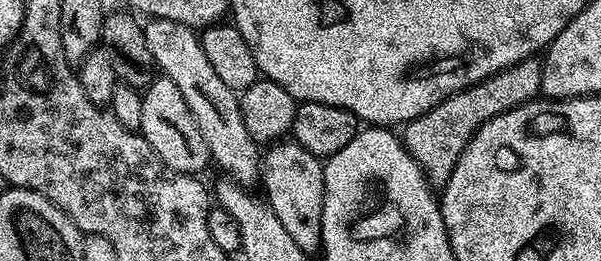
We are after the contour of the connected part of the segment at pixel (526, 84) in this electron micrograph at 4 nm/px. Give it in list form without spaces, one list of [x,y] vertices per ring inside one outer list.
[[[528,57],[487,79],[475,81],[471,87],[443,99],[443,103],[431,107],[431,111],[419,115],[414,121],[405,122],[403,126],[405,149],[413,156],[415,163],[421,165],[421,170],[424,171],[425,179],[430,186],[443,187],[447,183],[447,179],[451,179],[451,171],[455,171],[455,163],[461,152],[465,150],[466,143],[477,134],[481,125],[487,123],[492,117],[514,109],[517,105],[526,105],[529,101],[534,100],[541,93],[542,79],[541,61],[537,57]]]

